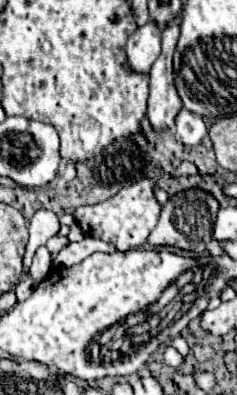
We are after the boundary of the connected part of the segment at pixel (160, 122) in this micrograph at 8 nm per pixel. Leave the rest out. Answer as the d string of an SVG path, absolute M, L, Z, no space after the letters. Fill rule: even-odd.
M179 21L167 25L163 29L163 49L159 59L153 63L149 71L151 79L151 93L149 93L149 123L153 131L167 131L173 127L177 113L181 111L183 103L177 95L177 89L173 85L173 51L179 37Z

